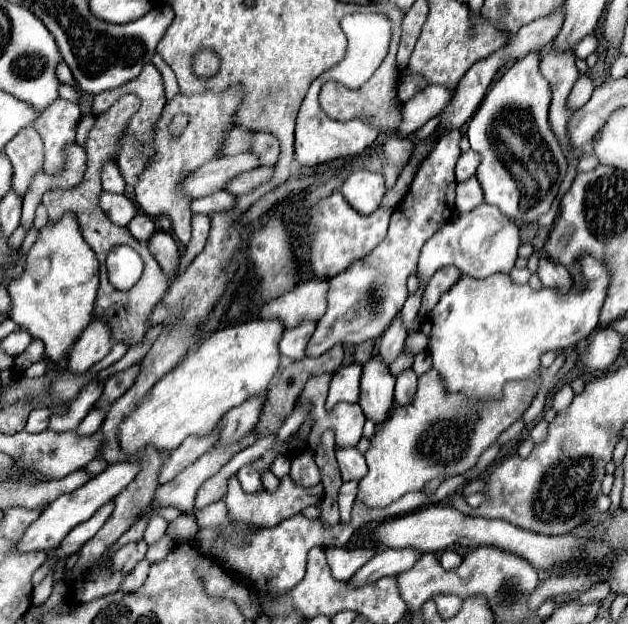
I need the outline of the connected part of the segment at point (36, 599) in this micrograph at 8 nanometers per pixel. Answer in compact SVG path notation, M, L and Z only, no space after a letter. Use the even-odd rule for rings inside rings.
M51 569L48 575L32 591L32 604L40 606L46 602L51 595L54 584L54 569Z

